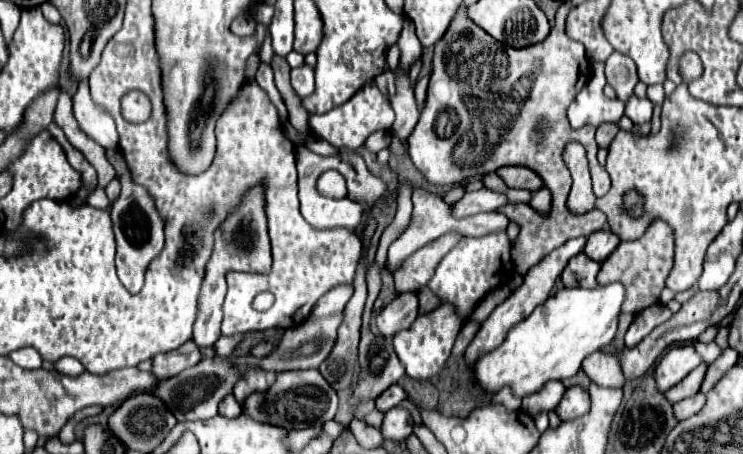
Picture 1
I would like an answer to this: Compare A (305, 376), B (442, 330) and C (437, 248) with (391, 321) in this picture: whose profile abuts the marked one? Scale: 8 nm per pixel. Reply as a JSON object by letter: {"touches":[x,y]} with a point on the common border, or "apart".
{"A":"apart","B":{"touches":[406,328]},"C":{"touches":[407,290]}}

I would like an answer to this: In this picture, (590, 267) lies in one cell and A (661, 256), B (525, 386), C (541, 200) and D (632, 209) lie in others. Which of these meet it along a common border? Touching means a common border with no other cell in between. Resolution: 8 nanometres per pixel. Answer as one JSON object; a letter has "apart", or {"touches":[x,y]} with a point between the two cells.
{"A":{"touches":[597,273]},"B":{"touches":[579,286]},"C":"apart","D":"apart"}

